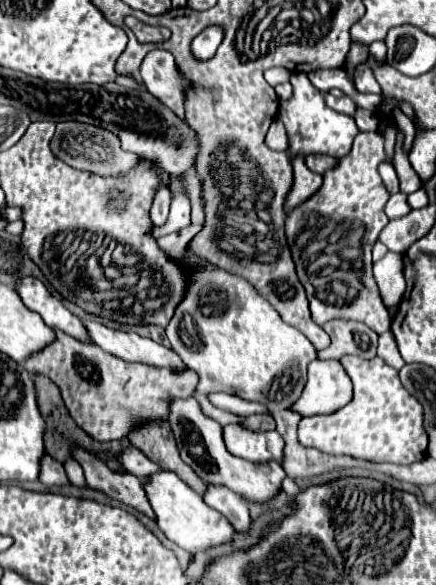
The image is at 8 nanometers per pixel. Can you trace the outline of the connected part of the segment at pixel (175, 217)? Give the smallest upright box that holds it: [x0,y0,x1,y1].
[153,178,189,238]

